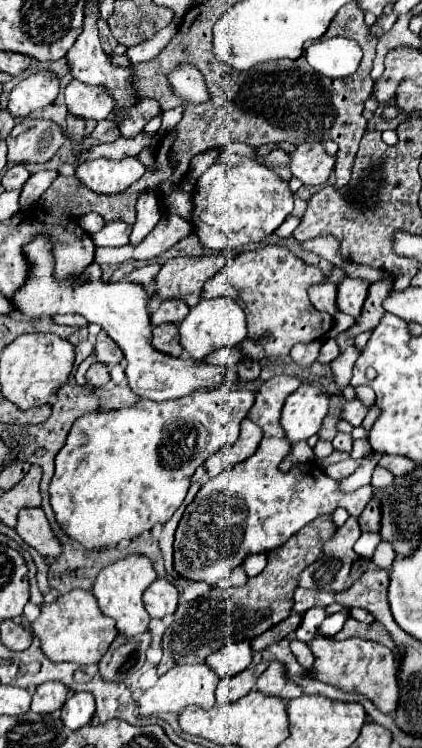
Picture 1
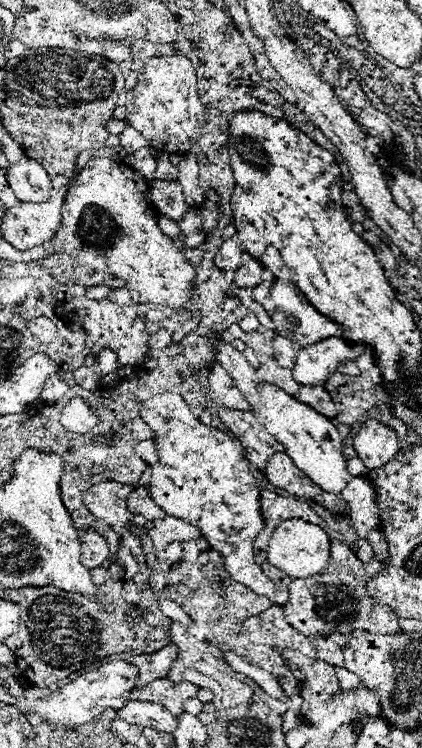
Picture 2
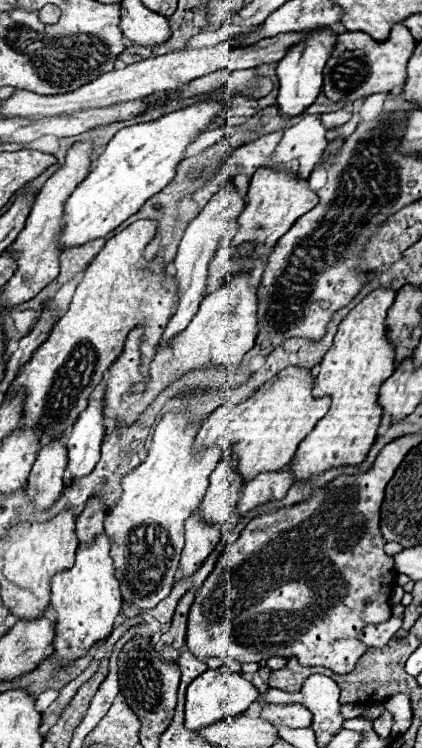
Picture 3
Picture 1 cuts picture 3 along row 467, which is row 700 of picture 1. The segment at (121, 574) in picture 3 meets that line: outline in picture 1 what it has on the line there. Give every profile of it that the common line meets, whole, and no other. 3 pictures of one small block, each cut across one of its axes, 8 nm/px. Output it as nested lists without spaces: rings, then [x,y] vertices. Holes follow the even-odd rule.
[[[204,662],[202,664],[174,666],[164,676],[160,676],[156,686],[148,688],[138,698],[138,710],[142,716],[152,716],[152,714],[160,714],[160,712],[182,712],[190,704],[198,704],[200,708],[210,710],[216,704],[218,682],[220,682],[220,678],[216,676],[216,672],[210,666],[206,666]]]

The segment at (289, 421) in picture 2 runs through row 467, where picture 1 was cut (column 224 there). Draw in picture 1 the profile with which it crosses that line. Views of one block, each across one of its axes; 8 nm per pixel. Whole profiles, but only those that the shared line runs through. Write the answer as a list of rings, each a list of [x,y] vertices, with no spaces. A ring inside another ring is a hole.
[[[210,298],[198,302],[198,306],[190,308],[190,314],[180,322],[180,344],[184,346],[184,354],[196,360],[204,360],[210,352],[224,346],[238,346],[248,336],[246,312],[232,302],[230,298]]]

